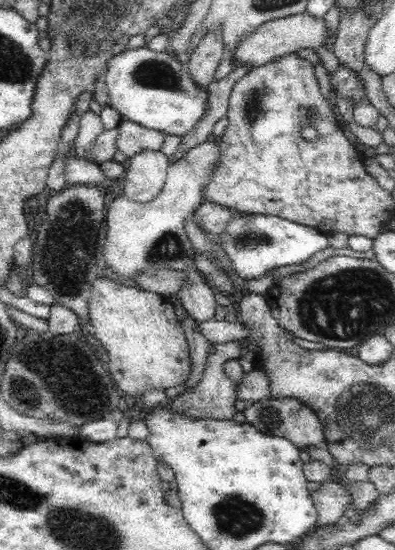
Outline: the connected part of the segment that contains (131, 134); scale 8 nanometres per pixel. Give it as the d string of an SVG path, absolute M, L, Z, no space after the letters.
M123 119L118 126L117 149L129 159L144 151L160 151L167 135Z

